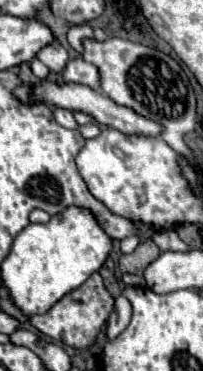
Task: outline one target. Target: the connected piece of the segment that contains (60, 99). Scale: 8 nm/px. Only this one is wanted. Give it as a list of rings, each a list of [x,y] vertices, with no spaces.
[[[42,83],[38,87],[32,89],[32,93],[28,93],[24,87],[18,87],[16,89],[16,97],[22,99],[22,101],[28,101],[28,99],[34,99],[34,101],[42,101],[42,103],[48,103],[48,105],[54,105],[54,107],[62,107],[62,109],[70,109],[70,111],[84,111],[88,115],[92,115],[98,123],[102,125],[108,125],[108,127],[114,127],[122,133],[136,133],[136,135],[156,135],[160,133],[160,125],[146,119],[146,117],[140,117],[136,115],[132,109],[128,107],[122,107],[122,105],[116,105],[110,97],[106,97],[104,93],[96,93],[92,91],[90,87],[84,87],[84,85],[74,85],[74,83],[64,83],[64,85],[56,85],[56,83]]]

